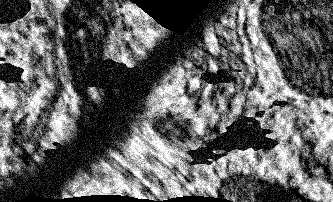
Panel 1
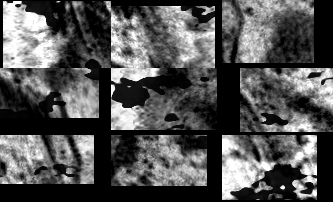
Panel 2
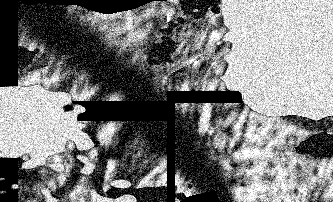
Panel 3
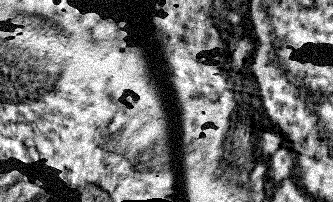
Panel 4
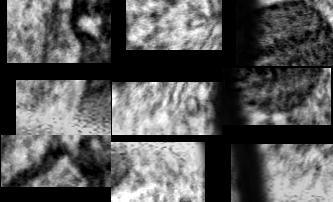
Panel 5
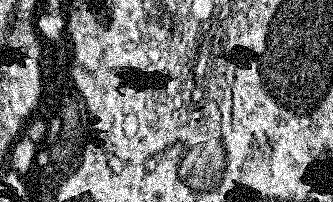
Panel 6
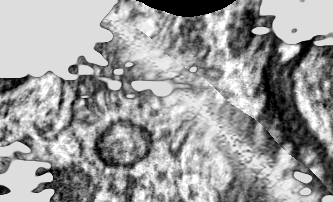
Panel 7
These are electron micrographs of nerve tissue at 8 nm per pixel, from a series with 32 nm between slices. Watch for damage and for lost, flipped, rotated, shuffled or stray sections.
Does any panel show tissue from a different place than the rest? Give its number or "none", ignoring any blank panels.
2

